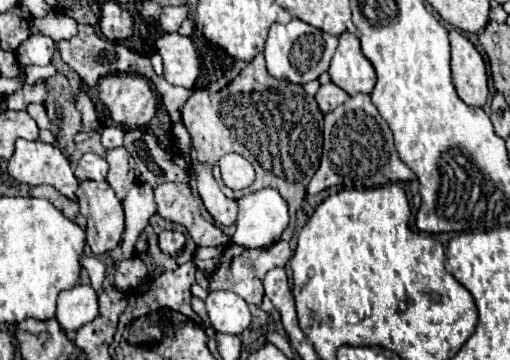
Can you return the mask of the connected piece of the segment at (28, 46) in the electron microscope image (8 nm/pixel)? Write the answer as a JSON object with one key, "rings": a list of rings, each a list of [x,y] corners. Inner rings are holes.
{"rings":[[[32,33],[18,49],[16,57],[20,65],[48,65],[56,51],[54,41],[48,35]]]}

